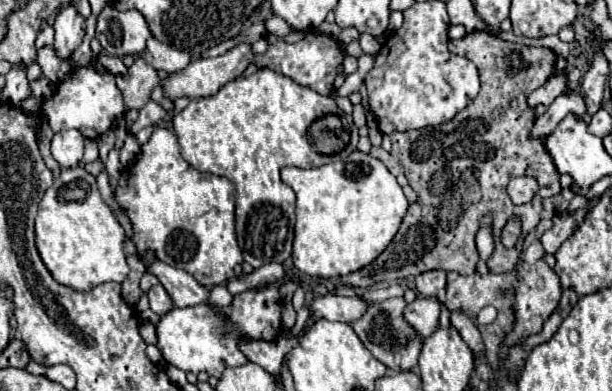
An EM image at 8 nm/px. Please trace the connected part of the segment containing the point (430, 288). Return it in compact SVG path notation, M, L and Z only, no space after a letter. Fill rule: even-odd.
M426 271L416 277L416 291L422 297L436 297L436 293L444 287L446 287L446 273L444 271Z

